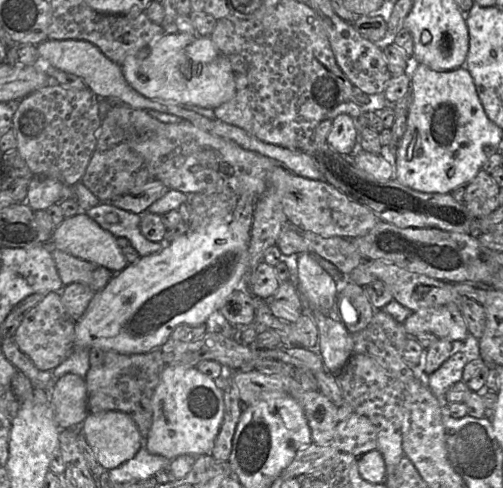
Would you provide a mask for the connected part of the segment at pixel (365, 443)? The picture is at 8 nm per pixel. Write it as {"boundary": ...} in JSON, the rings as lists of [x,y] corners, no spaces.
{"boundary":[[[352,413],[337,423],[331,445],[339,452],[349,453],[358,459],[377,449],[376,429],[366,416]]]}

